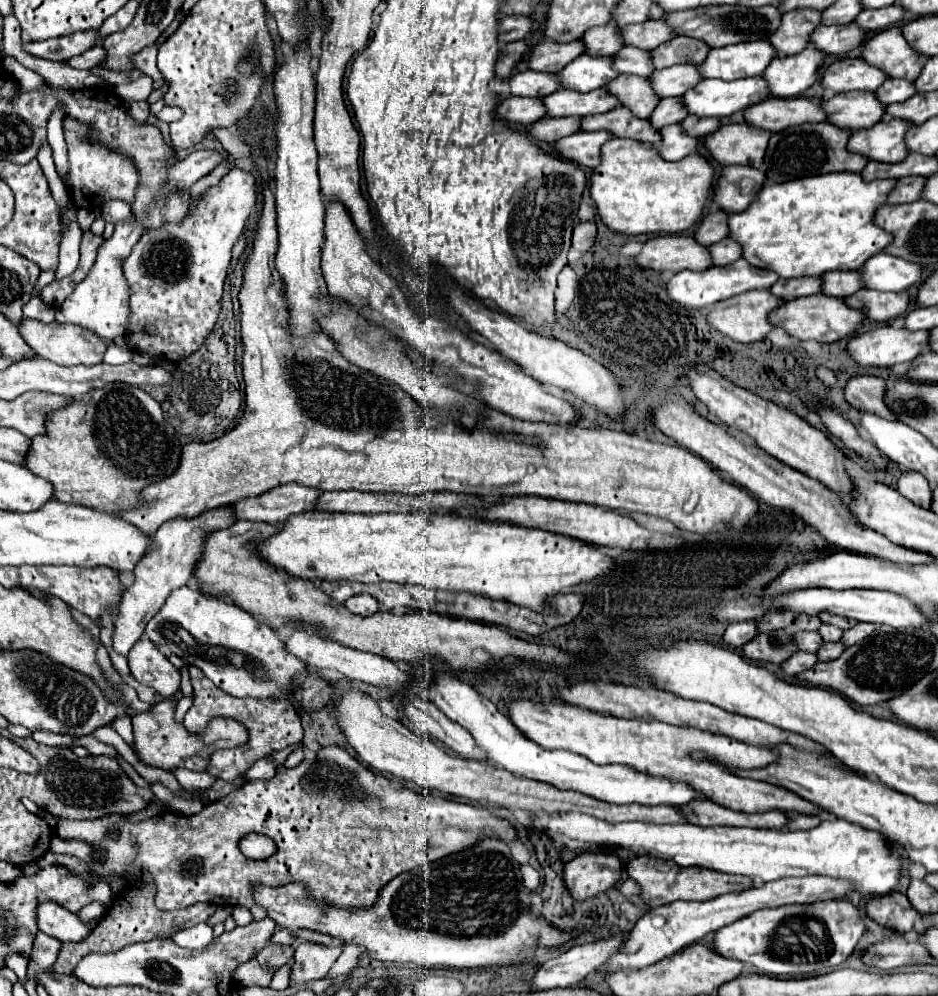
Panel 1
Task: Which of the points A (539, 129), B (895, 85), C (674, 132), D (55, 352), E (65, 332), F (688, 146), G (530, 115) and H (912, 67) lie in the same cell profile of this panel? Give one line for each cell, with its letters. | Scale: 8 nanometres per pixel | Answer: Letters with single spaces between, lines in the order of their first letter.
A
B
C F
D E
G
H

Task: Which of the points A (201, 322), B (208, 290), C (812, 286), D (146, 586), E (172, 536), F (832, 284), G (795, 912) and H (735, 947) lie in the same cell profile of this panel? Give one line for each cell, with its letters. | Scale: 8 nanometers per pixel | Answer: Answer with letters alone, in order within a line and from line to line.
A B
C
D E
F
G H

